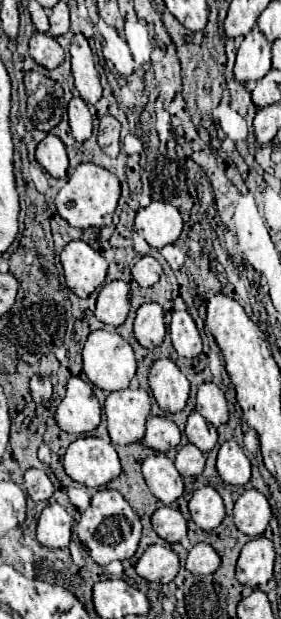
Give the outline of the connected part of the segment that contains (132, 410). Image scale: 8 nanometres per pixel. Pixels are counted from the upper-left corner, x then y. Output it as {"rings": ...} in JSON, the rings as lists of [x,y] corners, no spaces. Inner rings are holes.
{"rings":[[[125,389],[107,395],[105,417],[111,441],[129,445],[145,435],[145,419],[151,413],[151,401],[145,389]]]}

